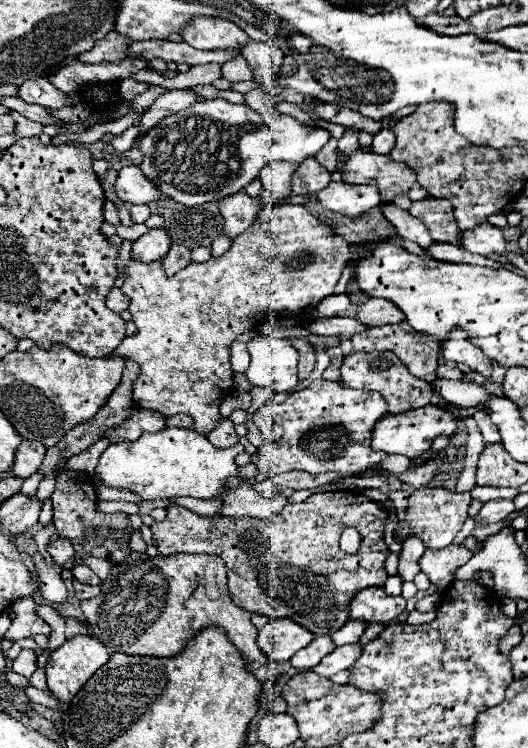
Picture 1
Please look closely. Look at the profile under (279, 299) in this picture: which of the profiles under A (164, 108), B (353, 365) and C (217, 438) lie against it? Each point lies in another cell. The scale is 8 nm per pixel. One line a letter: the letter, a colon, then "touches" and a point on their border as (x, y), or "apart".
A: apart
B: apart
C: touches (213, 426)

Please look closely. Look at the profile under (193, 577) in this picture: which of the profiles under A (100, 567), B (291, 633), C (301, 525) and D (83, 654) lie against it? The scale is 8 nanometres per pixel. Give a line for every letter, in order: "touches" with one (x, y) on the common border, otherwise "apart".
A: touches (109, 573)
B: touches (260, 647)
C: touches (225, 569)
D: touches (103, 645)

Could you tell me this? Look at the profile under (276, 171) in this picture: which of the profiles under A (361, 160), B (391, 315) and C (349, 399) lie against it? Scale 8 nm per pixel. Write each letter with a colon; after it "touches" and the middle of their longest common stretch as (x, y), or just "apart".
A: apart
B: apart
C: apart

